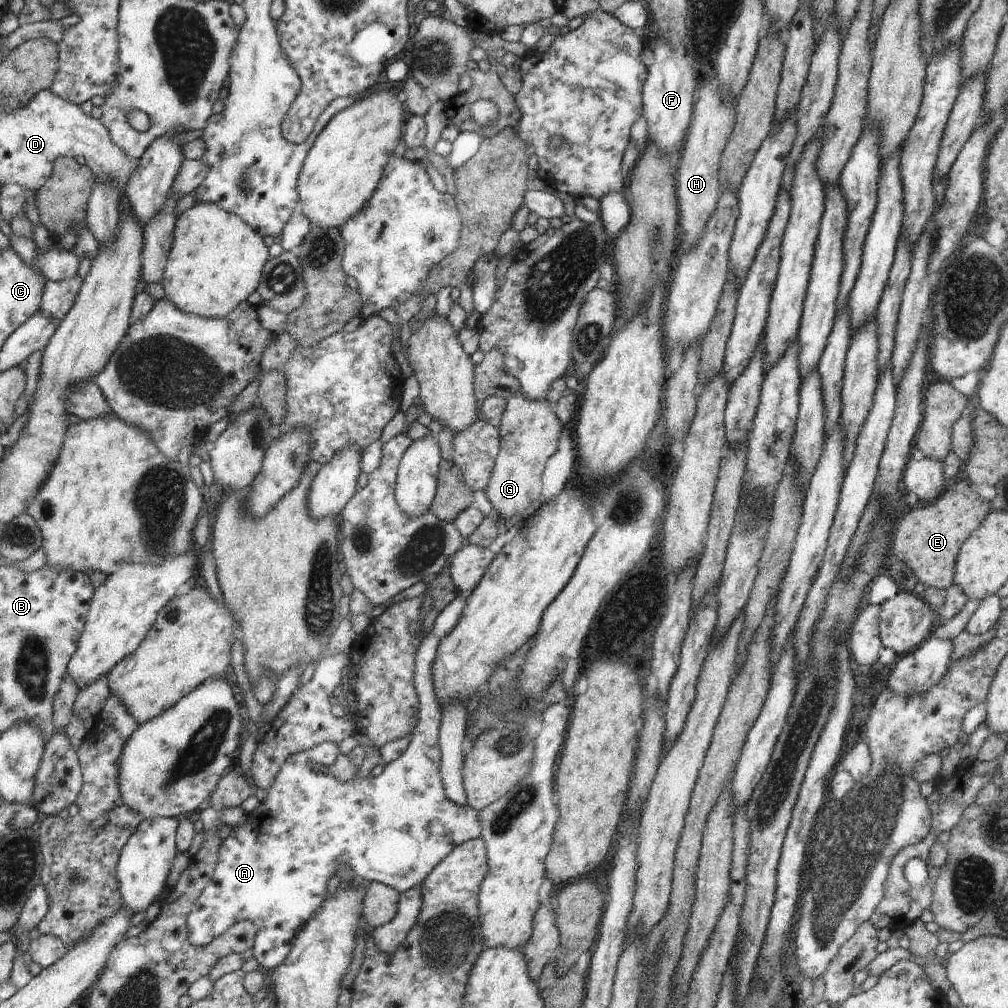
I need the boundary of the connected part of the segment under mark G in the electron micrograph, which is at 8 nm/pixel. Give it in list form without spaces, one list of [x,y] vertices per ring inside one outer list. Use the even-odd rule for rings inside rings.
[[[518,392],[507,400],[507,405],[505,406],[505,411],[498,428],[501,440],[499,444],[499,453],[495,458],[488,486],[486,486],[483,491],[488,502],[492,504],[493,510],[499,514],[500,519],[506,520],[508,526],[513,523],[512,531],[524,525],[525,520],[528,520],[528,518],[534,515],[535,511],[542,506],[539,501],[541,500],[541,492],[543,489],[543,470],[545,469],[548,458],[558,450],[558,438],[562,431],[562,427],[563,424],[556,416],[553,404],[547,399],[539,401],[530,400],[521,392]]]

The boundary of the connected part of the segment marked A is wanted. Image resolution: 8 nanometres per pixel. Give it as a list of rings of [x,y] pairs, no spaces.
[[[457,594],[457,597],[441,610],[429,633],[424,635],[417,646],[413,672],[413,685],[419,706],[417,724],[403,754],[387,764],[377,777],[368,776],[365,779],[346,782],[338,781],[327,771],[340,753],[338,743],[326,741],[307,751],[289,756],[269,786],[266,800],[260,803],[259,808],[246,812],[245,822],[233,827],[232,833],[220,840],[219,861],[213,877],[187,916],[187,937],[194,946],[206,946],[237,922],[252,921],[257,928],[253,957],[256,958],[257,964],[272,970],[290,952],[296,931],[312,918],[314,911],[327,897],[327,882],[339,867],[350,867],[356,874],[356,879],[366,884],[376,881],[400,893],[406,892],[422,884],[434,867],[442,862],[455,846],[481,836],[479,810],[474,810],[468,804],[454,804],[446,798],[440,774],[441,708],[435,699],[431,671],[439,642],[456,626],[465,602],[466,599]]]

